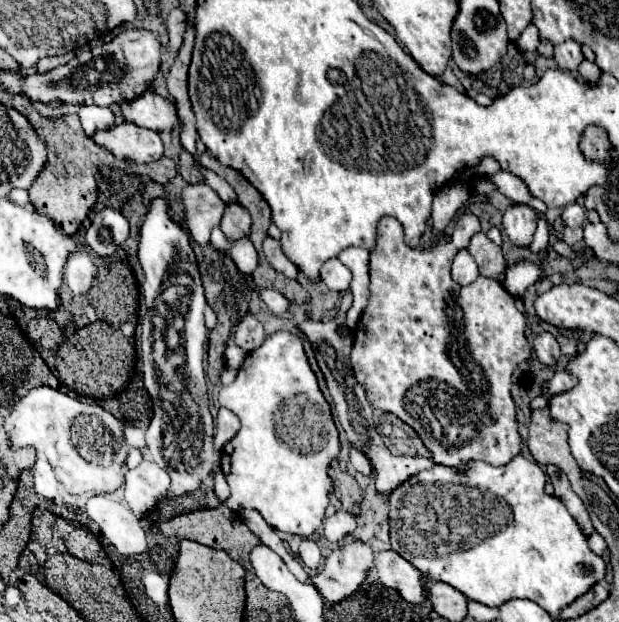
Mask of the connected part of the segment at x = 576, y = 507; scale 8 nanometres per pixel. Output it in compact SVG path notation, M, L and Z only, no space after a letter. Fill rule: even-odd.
M553 467L553 473L551 473L551 483L555 487L555 495L563 501L563 505L567 507L567 511L575 517L575 521L579 523L579 527L583 529L585 535L591 535L593 533L593 525L591 525L591 519L589 519L589 513L583 505L583 501L577 497L577 493L571 489L565 473L557 467Z

